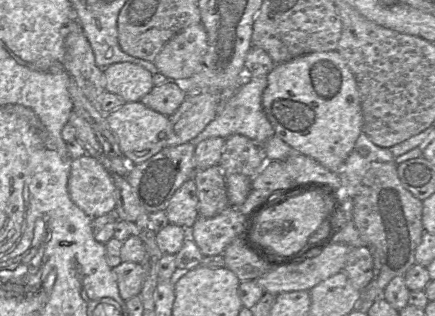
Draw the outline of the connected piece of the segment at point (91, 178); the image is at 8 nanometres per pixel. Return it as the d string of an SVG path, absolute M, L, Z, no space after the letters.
M85 154L73 159L67 187L71 200L91 218L115 213L115 185L111 173L107 171L98 158Z

